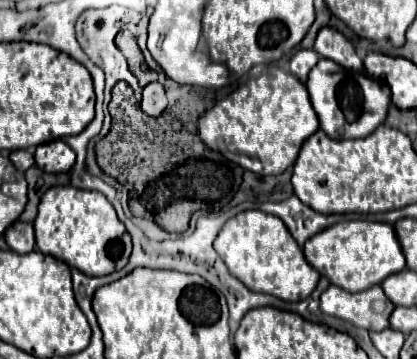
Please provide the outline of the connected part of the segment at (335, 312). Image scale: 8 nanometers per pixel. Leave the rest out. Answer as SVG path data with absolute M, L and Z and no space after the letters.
M330 286L320 296L320 310L324 314L348 320L358 328L380 332L388 328L388 318L394 304L386 298L382 286L372 286L354 294L340 290L338 286Z

